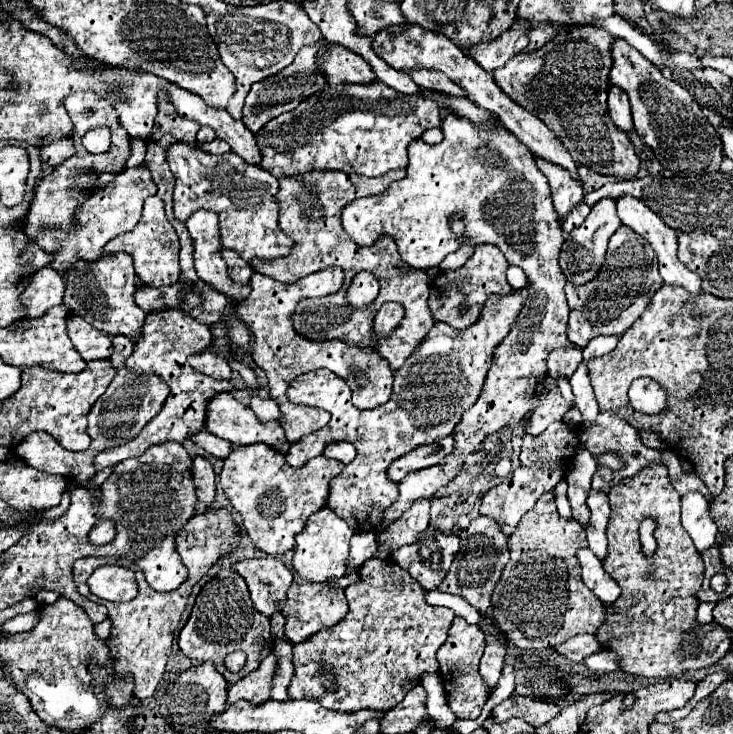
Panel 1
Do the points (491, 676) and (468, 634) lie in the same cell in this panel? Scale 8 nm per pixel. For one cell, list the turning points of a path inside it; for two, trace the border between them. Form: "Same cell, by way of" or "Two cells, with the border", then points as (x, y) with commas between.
Two cells, with the border (479, 626), (487, 641), (479, 664), (479, 670), (480, 675), (486, 680), (491, 692)

